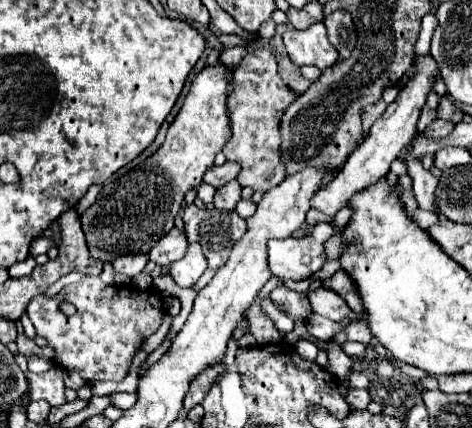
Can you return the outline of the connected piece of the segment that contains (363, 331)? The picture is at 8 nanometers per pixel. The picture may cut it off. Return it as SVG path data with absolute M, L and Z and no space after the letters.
M359 318L357 322L349 324L343 332L339 332L333 342L337 344L343 344L343 342L349 342L349 340L357 340L357 342L363 342L363 344L369 344L373 340L373 334L369 330L369 324L367 324L367 318Z

